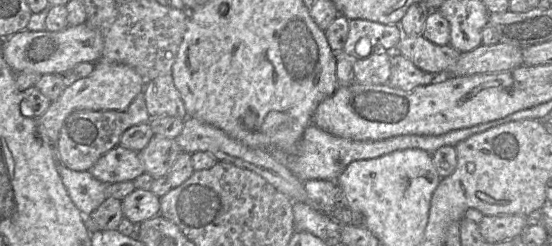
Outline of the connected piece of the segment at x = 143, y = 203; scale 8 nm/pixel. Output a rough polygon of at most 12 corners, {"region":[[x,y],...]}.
{"region":[[135,189],[121,200],[125,218],[140,224],[160,213],[160,198]]}

